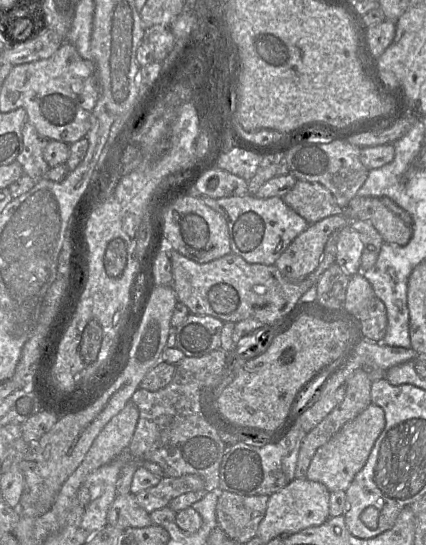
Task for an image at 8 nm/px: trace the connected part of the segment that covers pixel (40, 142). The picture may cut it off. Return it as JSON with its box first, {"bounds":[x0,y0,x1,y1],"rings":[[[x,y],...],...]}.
{"bounds":[16,121,50,180],"rings":[[[28,121],[22,127],[22,136],[23,148],[16,161],[21,165],[23,174],[28,175],[34,180],[46,177],[50,167],[44,160],[43,152],[49,139],[40,135],[36,128]]]}

